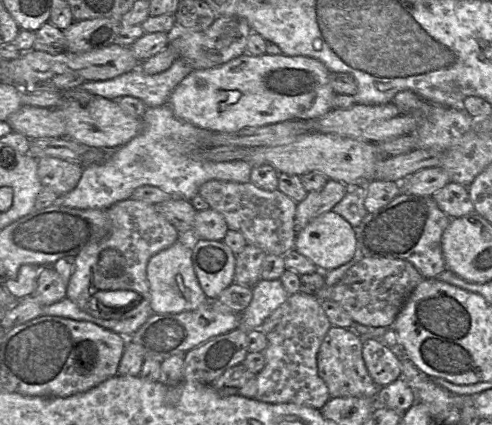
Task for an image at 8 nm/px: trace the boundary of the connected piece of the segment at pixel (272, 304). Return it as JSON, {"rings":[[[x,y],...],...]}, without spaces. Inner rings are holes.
{"rings":[[[280,279],[259,280],[252,288],[252,300],[240,313],[240,329],[246,333],[259,329],[264,321],[289,297]]]}

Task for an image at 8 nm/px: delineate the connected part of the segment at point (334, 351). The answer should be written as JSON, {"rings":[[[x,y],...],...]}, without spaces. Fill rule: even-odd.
{"rings":[[[331,326],[325,335],[318,354],[318,375],[326,383],[330,398],[375,398],[381,388],[370,376],[362,355],[363,341],[350,329]]]}

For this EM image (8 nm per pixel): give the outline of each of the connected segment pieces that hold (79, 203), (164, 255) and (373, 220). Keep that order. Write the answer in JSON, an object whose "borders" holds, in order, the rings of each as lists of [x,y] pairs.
{"borders":[[[[168,104],[147,107],[139,134],[117,149],[103,149],[114,151],[104,162],[84,166],[77,186],[60,196],[59,203],[71,208],[106,210],[117,202],[129,199],[134,190],[143,185],[155,186],[174,198],[191,201],[198,195],[200,186],[209,180],[250,182],[252,165],[248,161],[212,162],[191,158],[192,151],[210,148],[212,133],[177,118]]],[[[180,237],[173,245],[153,255],[147,264],[147,280],[153,313],[177,314],[193,311],[209,302],[192,264],[191,240]]],[[[401,190],[387,205],[367,213],[355,228],[357,249],[362,257],[406,260],[423,278],[435,278],[446,269],[441,238],[450,221],[431,196],[407,194]]]]}

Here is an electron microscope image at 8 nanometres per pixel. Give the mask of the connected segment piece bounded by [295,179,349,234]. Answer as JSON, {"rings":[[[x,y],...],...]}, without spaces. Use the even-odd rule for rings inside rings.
{"rings":[[[328,179],[326,184],[317,191],[308,192],[306,197],[296,207],[296,234],[319,215],[331,211],[348,192],[345,184]]]}

